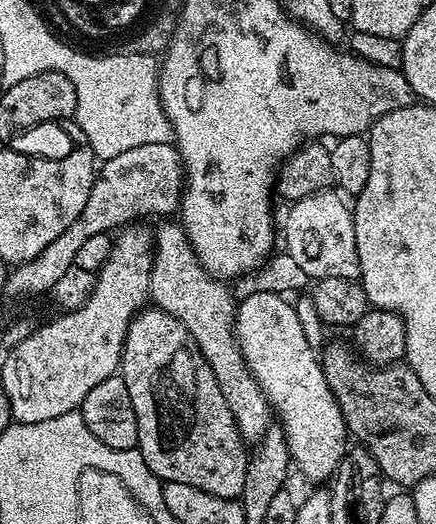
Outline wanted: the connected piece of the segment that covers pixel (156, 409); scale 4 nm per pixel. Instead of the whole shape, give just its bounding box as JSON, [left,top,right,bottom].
[122,306,248,500]

